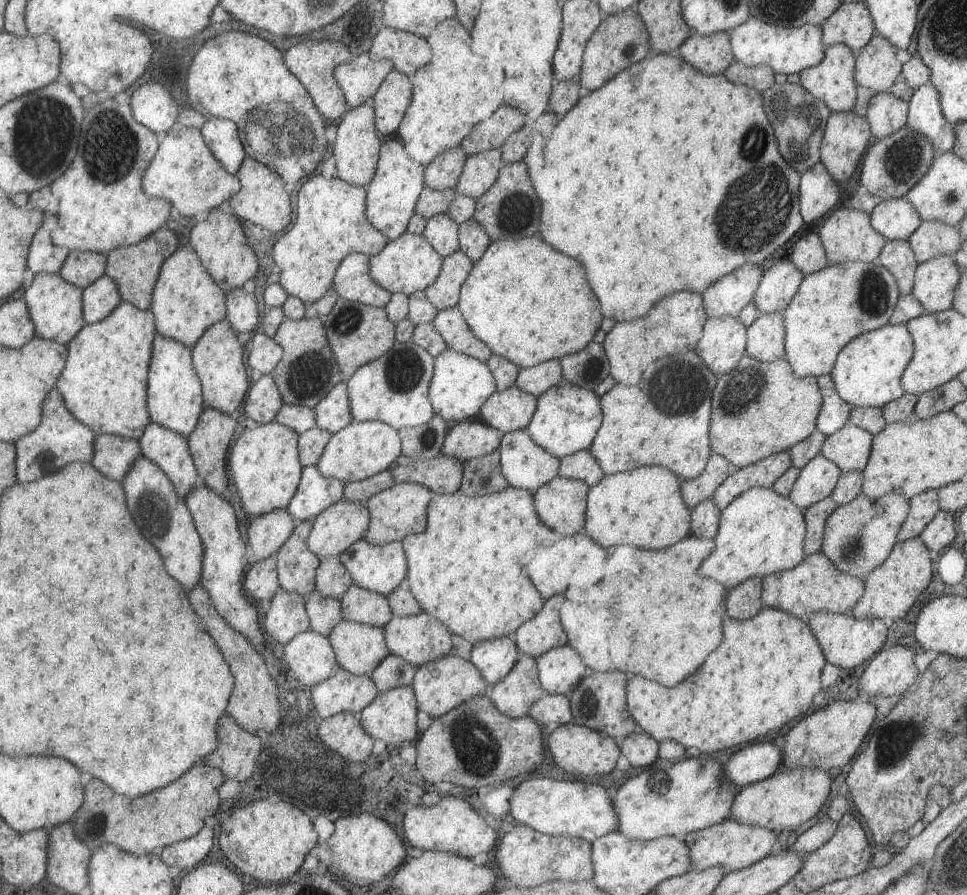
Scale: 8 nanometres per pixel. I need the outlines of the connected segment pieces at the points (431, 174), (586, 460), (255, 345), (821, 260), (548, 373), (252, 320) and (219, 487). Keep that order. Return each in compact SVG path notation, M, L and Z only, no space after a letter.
M460 146L444 150L424 167L424 183L436 191L453 189L466 158Z
M590 450L574 452L559 459L558 474L560 477L577 479L588 487L595 486L604 477L604 472L591 456Z
M256 333L249 341L249 348L249 366L263 376L269 375L282 357L282 348L265 333Z
M818 234L801 236L793 244L791 254L787 258L797 270L802 272L803 276L817 272L829 264Z
M551 359L532 367L519 369L514 386L537 398L545 390L557 385L561 380L563 378L560 362L558 359Z
M243 286L228 292L228 318L234 329L246 337L257 326L259 315L253 294L243 290Z
M213 407L206 408L201 415L198 427L189 436L192 455L201 476L201 481L205 482L208 487L222 494L229 488L231 478L229 478L230 470L227 470L227 458L229 448L231 448L231 440L233 440L233 432L237 428L235 415L230 415L215 409Z

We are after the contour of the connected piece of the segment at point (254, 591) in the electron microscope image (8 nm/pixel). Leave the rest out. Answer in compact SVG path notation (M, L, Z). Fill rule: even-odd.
M275 555L265 558L264 561L254 561L244 578L244 590L254 601L271 601L277 593L277 573Z

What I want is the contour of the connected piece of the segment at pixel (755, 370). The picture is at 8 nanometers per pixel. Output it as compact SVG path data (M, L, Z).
M744 354L729 372L716 377L713 398L710 400L709 448L713 455L721 455L732 469L738 469L766 456L789 450L806 439L816 429L816 418L822 403L816 377L799 378L783 359L762 363Z

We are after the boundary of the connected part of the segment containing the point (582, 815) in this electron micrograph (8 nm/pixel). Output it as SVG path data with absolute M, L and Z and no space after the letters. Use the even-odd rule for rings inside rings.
M533 778L520 783L509 797L509 816L513 823L529 826L547 836L563 835L591 842L617 828L611 790L587 781L558 781L554 778Z

